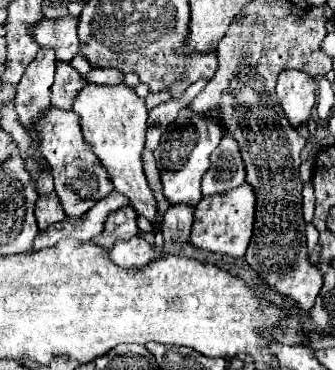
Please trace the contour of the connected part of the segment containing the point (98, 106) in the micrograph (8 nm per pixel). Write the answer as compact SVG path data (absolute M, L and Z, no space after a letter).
M85 84L71 108L79 114L83 136L93 146L101 164L109 170L109 178L115 190L129 198L129 204L139 216L145 216L149 222L157 222L157 228L161 230L161 220L157 218L157 202L153 198L153 190L149 190L141 160L147 130L145 100L139 98L127 84Z

